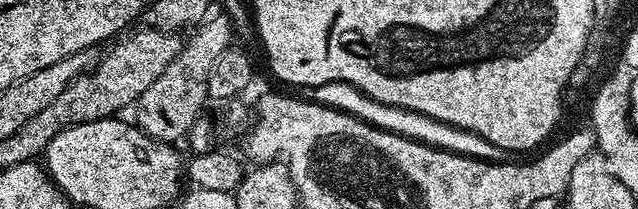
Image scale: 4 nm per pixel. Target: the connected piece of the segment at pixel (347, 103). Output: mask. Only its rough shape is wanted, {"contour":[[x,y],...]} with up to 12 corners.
{"contour":[[344,81],[303,100],[447,153],[508,163],[513,150],[421,113],[378,103]]}

